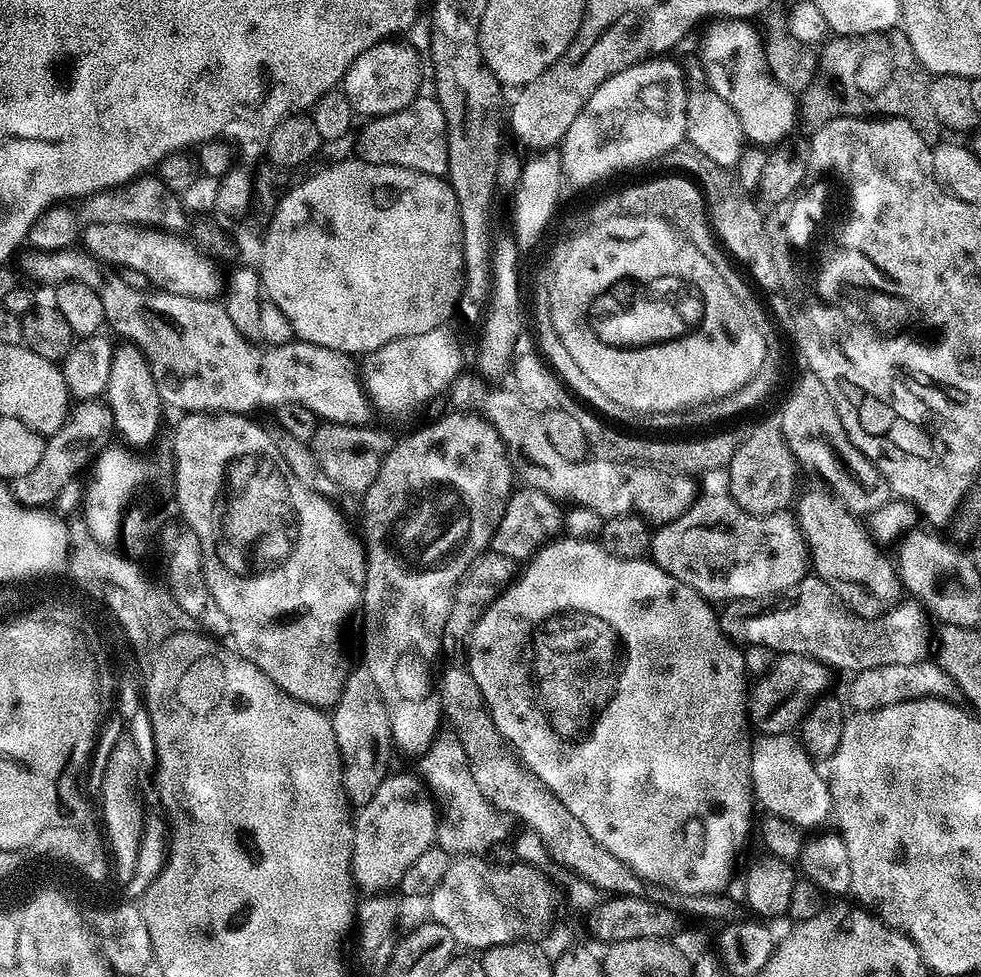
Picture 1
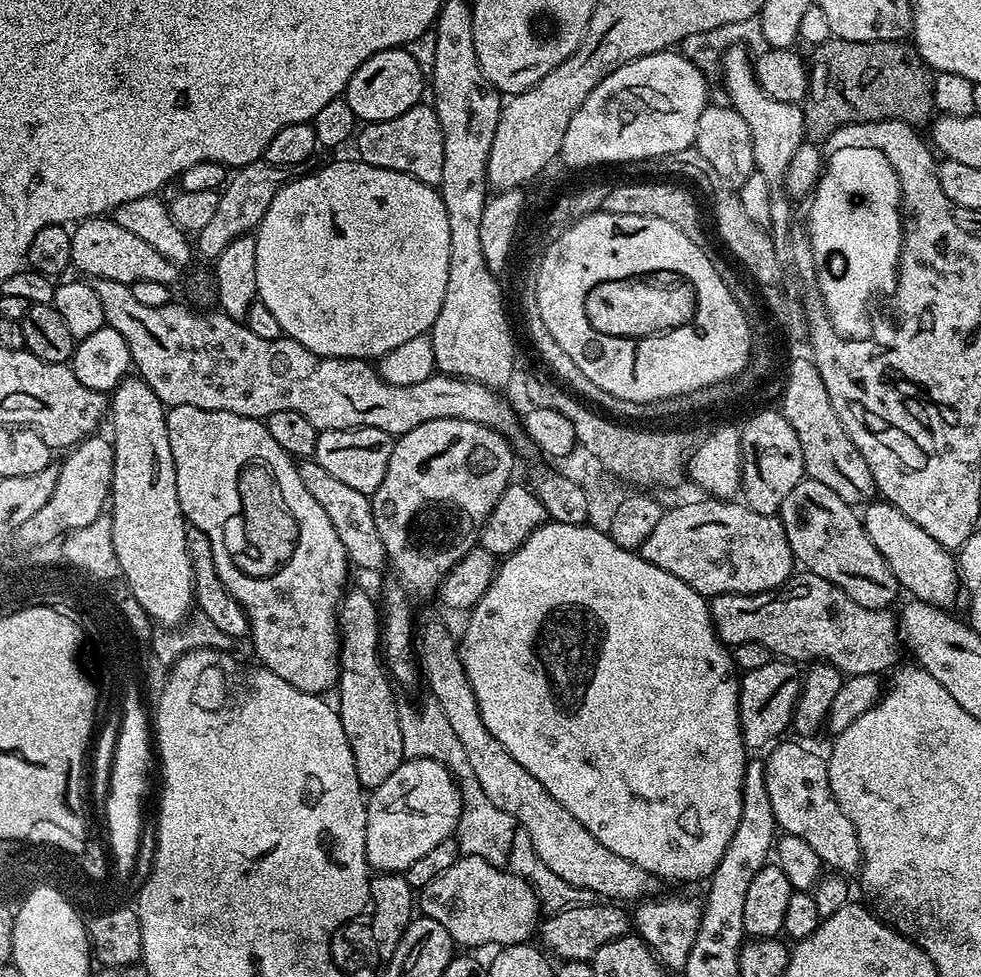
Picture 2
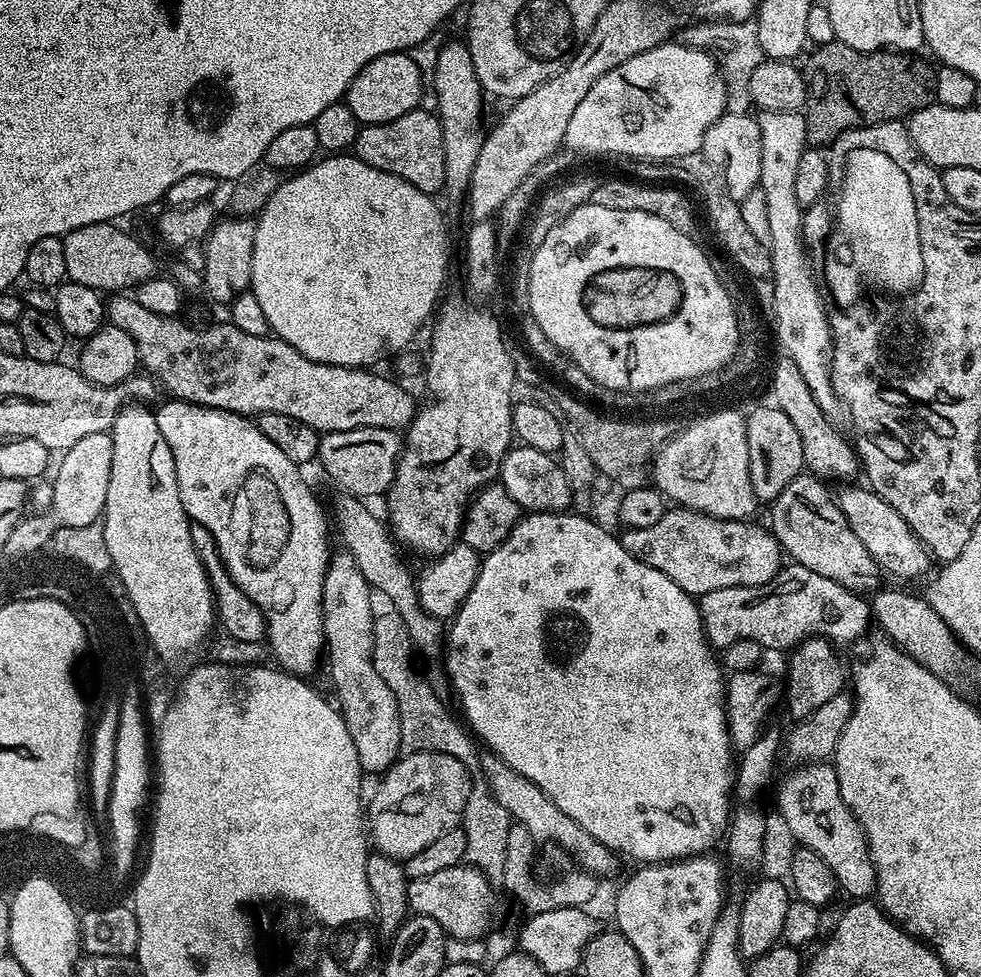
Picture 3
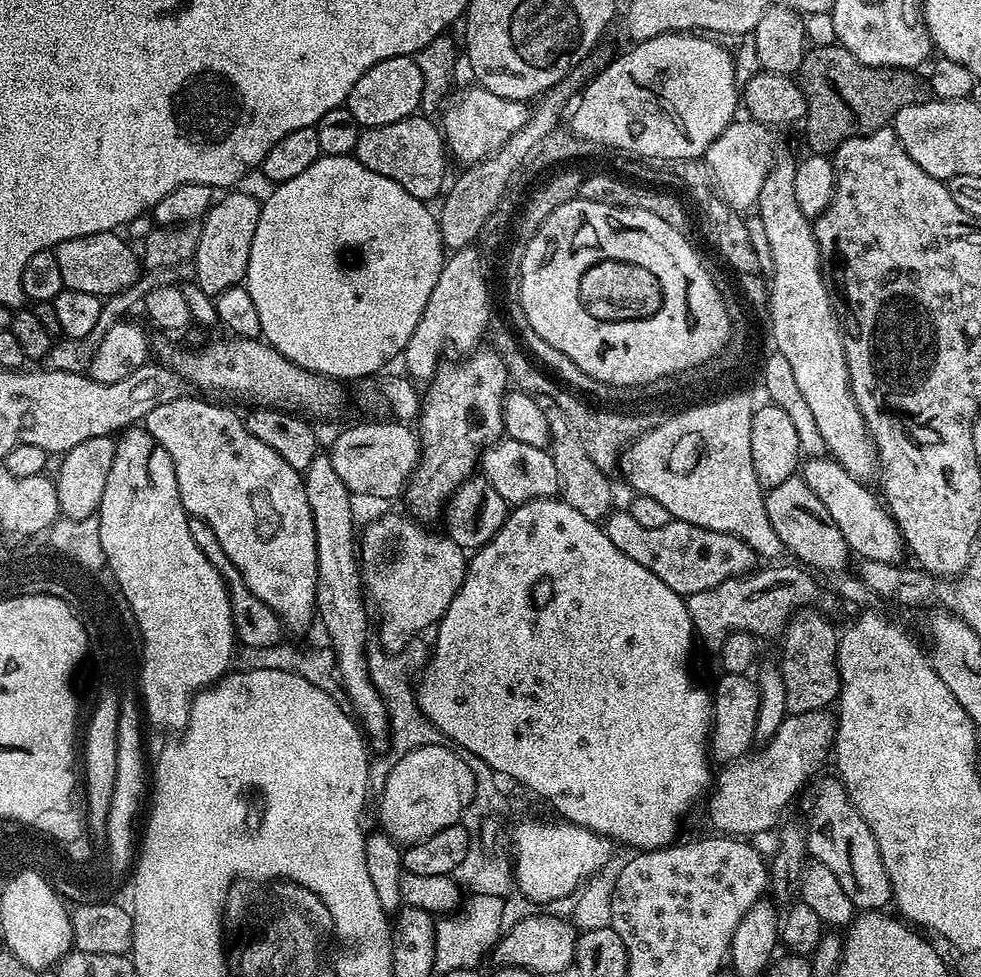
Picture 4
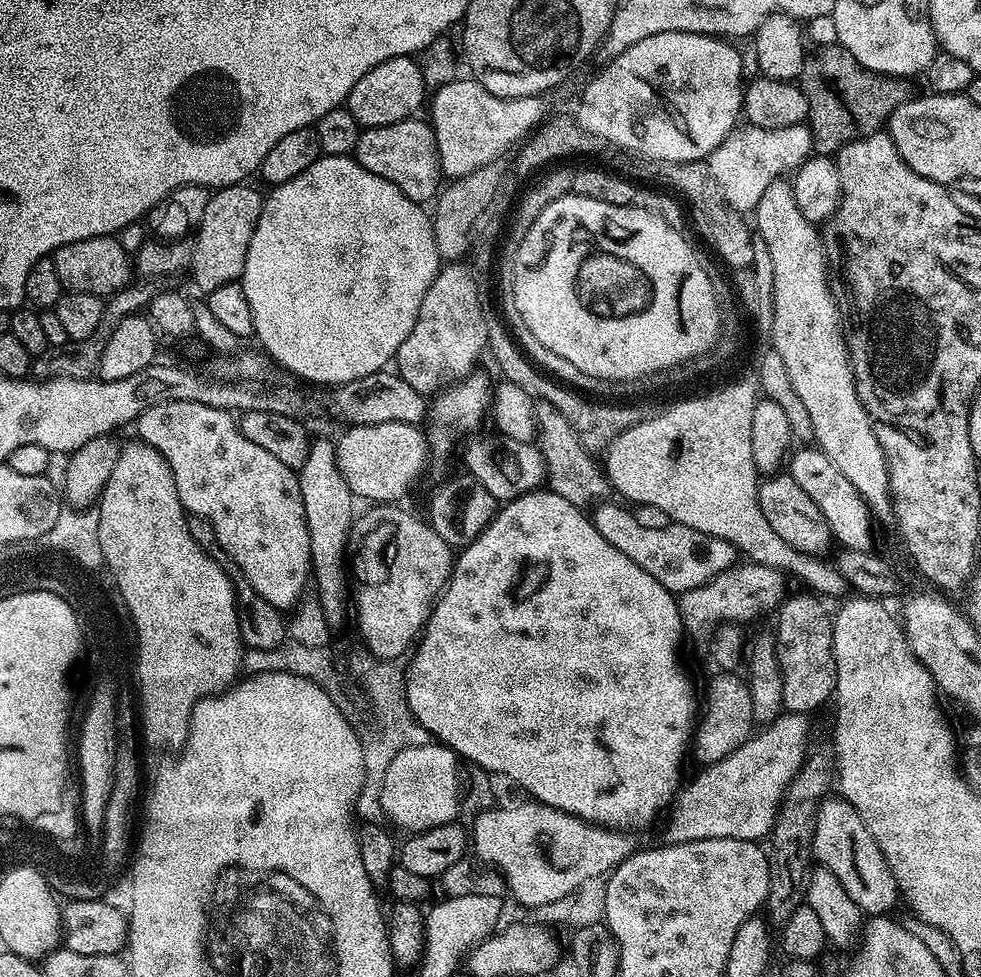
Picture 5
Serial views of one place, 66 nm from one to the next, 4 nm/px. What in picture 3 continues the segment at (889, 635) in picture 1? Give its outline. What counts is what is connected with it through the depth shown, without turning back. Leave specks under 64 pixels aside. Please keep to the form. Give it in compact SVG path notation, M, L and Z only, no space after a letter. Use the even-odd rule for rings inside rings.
M789 563L781 567L780 572L770 582L762 586L726 586L726 590L710 590L710 594L699 597L700 617L708 643L713 649L722 650L739 640L758 642L761 648L785 648L791 650L812 637L823 637L833 645L852 644L873 623L869 601L863 595L843 588L830 578L822 578L822 574L814 574L814 570L806 570L806 566Z

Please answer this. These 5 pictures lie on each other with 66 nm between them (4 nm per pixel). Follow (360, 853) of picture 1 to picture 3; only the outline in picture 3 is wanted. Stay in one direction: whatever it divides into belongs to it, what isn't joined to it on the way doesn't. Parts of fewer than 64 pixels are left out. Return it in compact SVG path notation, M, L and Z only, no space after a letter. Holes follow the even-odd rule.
M410 752L401 755L400 759L387 772L383 773L381 780L384 781L377 786L376 793L372 796L372 801L369 804L367 801L366 804L366 820L370 825L370 840L377 853L401 862L409 860L414 854L418 854L418 850L424 849L425 846L430 846L430 842L435 842L437 838L442 838L442 834L446 834L451 828L457 827L461 823L464 807L466 806L466 798L472 789L472 776L467 766L462 762L458 762L458 758L450 758L450 754L442 754L441 752Z

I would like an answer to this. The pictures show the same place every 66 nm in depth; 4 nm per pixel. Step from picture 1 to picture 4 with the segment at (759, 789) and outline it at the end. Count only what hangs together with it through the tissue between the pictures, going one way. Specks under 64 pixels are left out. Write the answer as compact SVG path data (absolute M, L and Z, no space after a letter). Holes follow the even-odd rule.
M832 778L817 790L816 797L812 800L812 809L808 812L806 831L809 857L822 862L822 866L827 866L834 873L834 878L838 878L846 898L850 898L853 909L884 910L889 907L892 898L892 883L886 874L886 866L882 866L882 858L878 854L878 842L874 842L874 834L870 834L870 826L866 826L862 814L848 801L848 791L839 779Z

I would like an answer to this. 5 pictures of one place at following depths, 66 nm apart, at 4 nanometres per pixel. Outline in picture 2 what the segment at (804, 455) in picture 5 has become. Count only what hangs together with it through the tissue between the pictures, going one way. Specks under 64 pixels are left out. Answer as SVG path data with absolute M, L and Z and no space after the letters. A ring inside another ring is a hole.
M869 503L863 509L864 529L870 542L878 546L878 554L886 558L901 589L908 592L909 597L945 610L951 609L956 595L961 595L962 592L957 557L949 549L934 542L934 538L930 538L930 534L926 534L922 526L910 522L910 518L906 518L906 514L902 514L902 510L898 510L893 504L876 503Z

